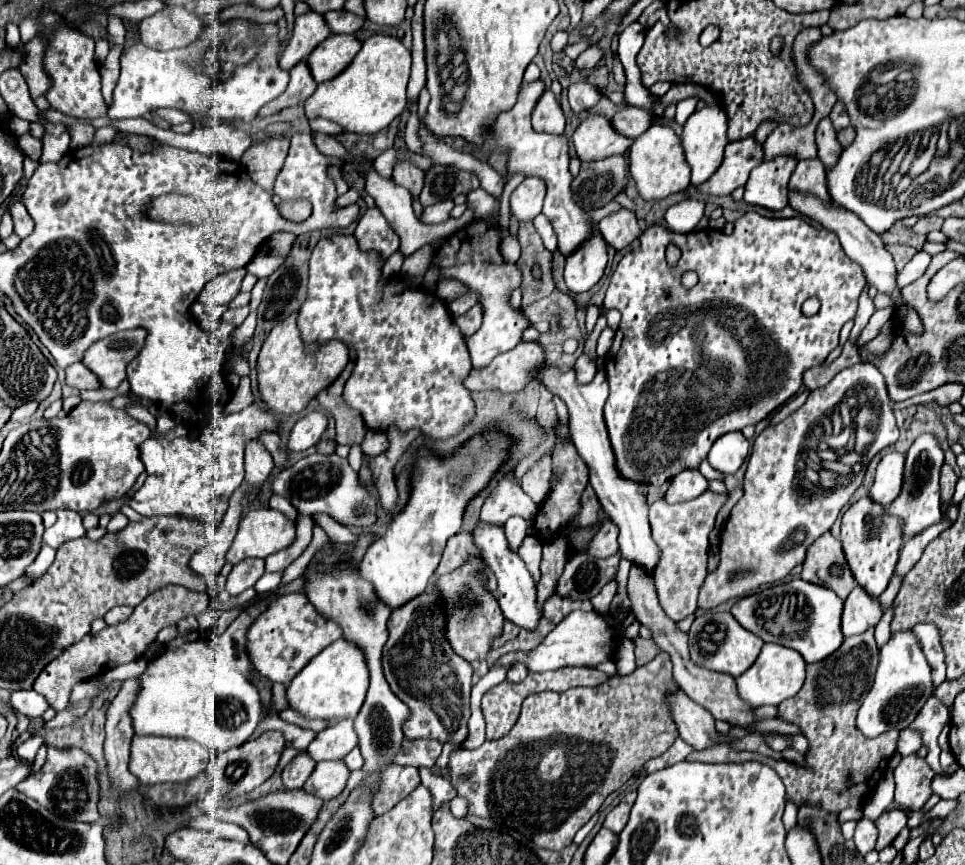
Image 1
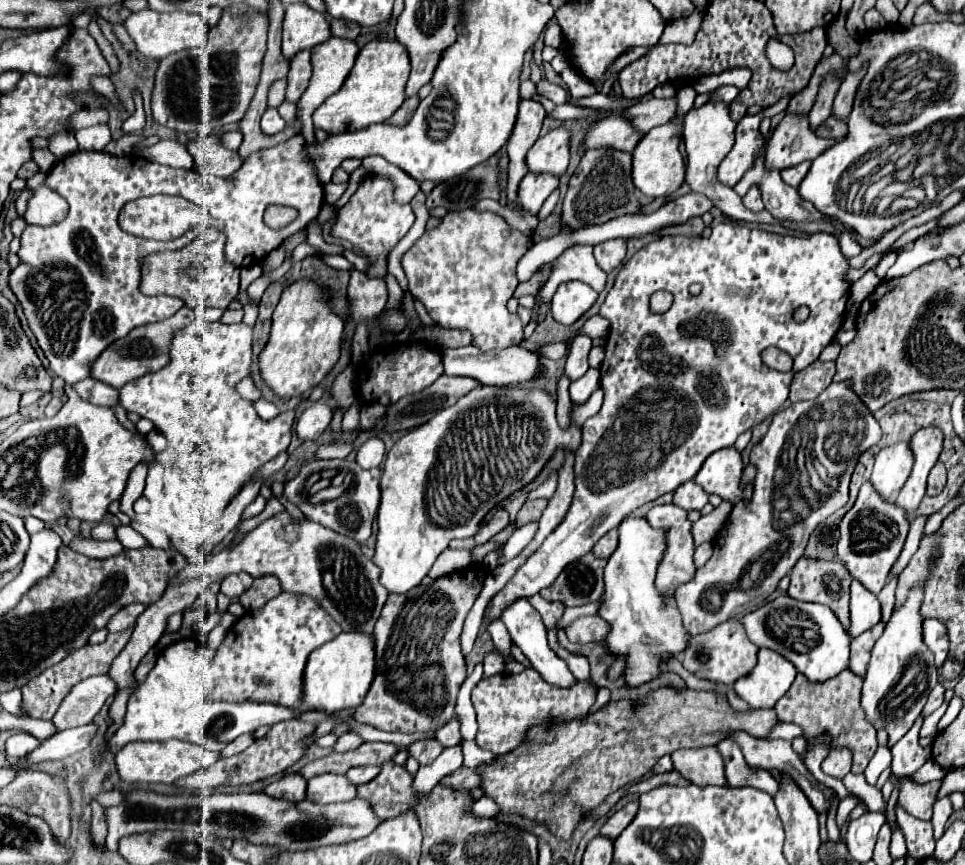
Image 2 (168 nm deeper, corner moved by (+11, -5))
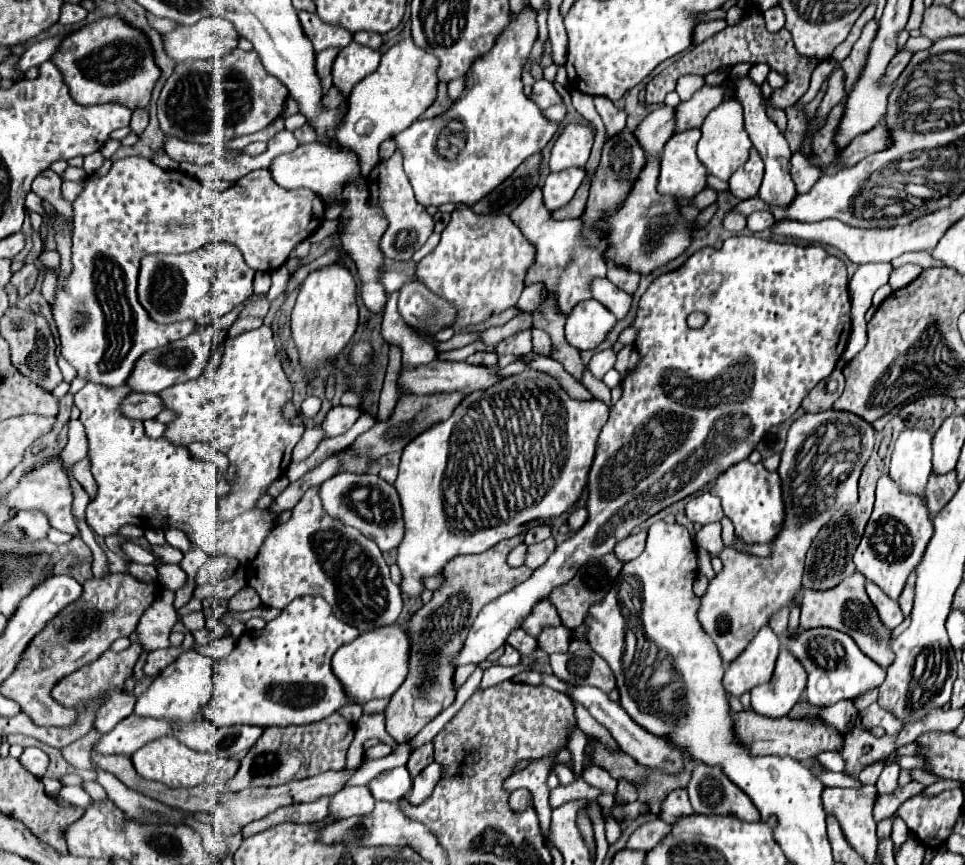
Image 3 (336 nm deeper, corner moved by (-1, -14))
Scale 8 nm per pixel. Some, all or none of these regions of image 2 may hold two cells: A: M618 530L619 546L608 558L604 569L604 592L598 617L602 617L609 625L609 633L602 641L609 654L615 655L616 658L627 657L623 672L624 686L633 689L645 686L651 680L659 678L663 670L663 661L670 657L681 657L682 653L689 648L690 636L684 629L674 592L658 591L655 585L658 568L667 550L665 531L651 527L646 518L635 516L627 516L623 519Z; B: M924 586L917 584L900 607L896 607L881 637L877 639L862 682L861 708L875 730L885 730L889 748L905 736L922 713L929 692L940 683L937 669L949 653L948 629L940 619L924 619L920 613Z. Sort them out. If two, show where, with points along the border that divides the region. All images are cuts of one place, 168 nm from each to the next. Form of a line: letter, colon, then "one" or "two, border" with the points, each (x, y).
A: one
B: two, border (924, 619), (922, 622), (923, 639), (926, 646), (934, 654), (933, 661), (937, 668)

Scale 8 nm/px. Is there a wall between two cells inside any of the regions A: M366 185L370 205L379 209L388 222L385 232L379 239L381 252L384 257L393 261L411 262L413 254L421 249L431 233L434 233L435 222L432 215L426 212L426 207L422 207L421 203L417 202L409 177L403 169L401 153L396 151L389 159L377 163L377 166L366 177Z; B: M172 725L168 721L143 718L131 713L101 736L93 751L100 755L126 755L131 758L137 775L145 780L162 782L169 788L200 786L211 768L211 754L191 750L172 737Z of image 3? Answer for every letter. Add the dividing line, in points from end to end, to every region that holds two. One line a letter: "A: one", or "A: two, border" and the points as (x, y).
A: one
B: two, border (171, 735), (163, 735), (144, 743), (130, 757)

